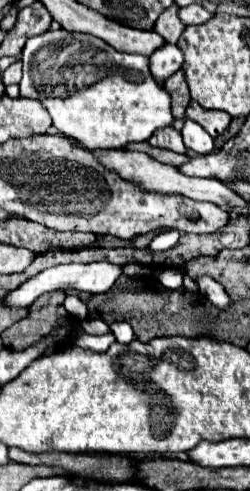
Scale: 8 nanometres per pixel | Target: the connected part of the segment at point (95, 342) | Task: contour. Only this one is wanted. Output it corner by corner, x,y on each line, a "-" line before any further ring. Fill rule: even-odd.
82,333
80,339
76,341
78,347
90,349
90,351
106,351
112,343
114,343
114,335
112,333
104,333
104,335
88,335
88,333

